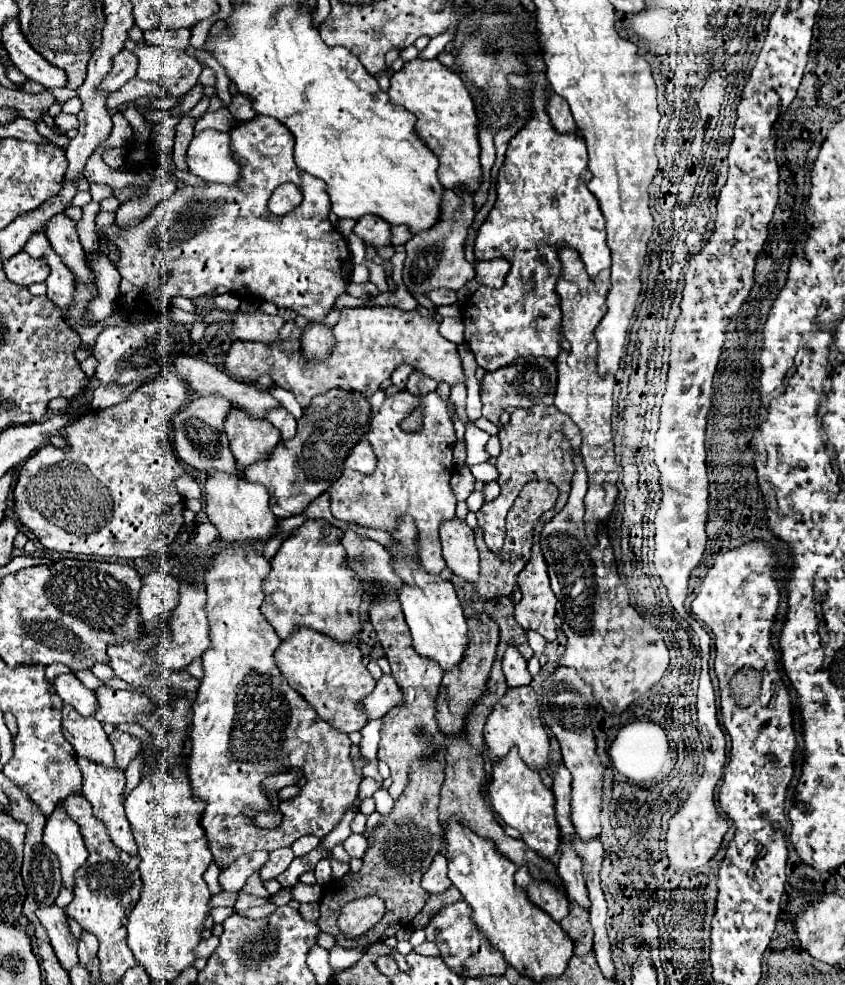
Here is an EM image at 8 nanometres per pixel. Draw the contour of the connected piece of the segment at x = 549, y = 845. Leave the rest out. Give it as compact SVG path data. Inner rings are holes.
M512 746L508 756L500 758L492 766L492 780L488 784L488 802L492 810L502 818L506 826L516 828L528 848L536 850L542 858L554 858L560 844L560 830L554 816L554 794L542 782L540 774L522 762Z

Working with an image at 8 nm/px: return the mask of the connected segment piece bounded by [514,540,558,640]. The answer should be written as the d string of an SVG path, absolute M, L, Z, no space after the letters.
M534 540L532 558L526 570L518 574L518 586L522 590L522 600L516 604L516 622L524 630L536 630L546 640L556 640L556 596L550 590L550 578L546 572L546 562L540 544Z

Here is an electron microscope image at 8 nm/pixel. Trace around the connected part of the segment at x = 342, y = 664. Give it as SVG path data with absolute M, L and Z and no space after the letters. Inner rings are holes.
M296 628L296 632L292 632L292 636L288 636L288 640L280 642L274 656L276 656L276 666L282 672L282 676L288 680L288 684L302 698L306 698L306 702L310 702L314 706L318 716L322 720L326 720L332 728L350 734L350 732L358 732L366 726L366 716L358 704L360 704L360 698L364 698L372 692L372 688L376 686L376 680L370 676L368 668L362 664L362 652L356 644L352 644L352 642L340 644L338 640L328 640L328 636L320 636L320 632L312 632L310 628Z

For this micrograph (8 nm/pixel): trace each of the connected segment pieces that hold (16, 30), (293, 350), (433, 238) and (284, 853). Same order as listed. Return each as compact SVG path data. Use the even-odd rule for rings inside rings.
M8 20L2 28L2 44L12 60L12 64L30 80L40 82L44 88L64 88L66 74L44 60L36 50L30 48L28 40L24 38L18 20Z
M358 306L340 310L340 318L332 328L336 344L328 360L306 360L302 356L302 328L294 320L280 328L280 340L276 344L252 344L236 340L224 360L224 372L240 382L254 382L262 374L268 374L280 388L292 392L302 408L318 394L330 388L350 388L370 398L380 384L390 378L394 368L410 364L424 376L456 386L466 382L462 360L456 352L456 344L448 342L438 332L434 318L424 318L416 310L404 312L394 306Z
M460 188L460 194L456 190L444 190L442 196L442 212L440 212L440 220L424 230L418 232L412 240L406 242L406 262L404 262L404 284L412 294L426 294L434 288L450 288L450 290L460 290L468 280L474 278L474 266L464 258L464 242L468 236L468 228L474 220L474 194L464 192L464 188Z
M278 848L278 850L270 852L268 862L264 864L264 868L260 868L262 880L272 880L272 878L276 878L278 874L282 874L282 872L290 866L292 860L294 860L292 848Z

